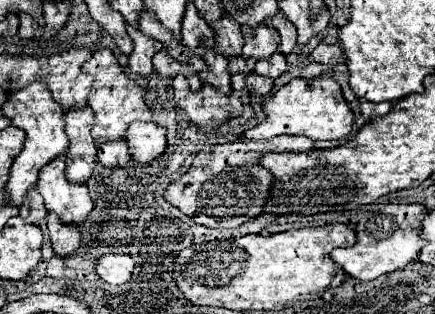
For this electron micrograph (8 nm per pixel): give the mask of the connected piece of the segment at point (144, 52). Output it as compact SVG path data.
M127 27L131 39L133 39L133 51L129 55L129 67L131 71L135 73L141 73L141 75L149 75L153 73L153 55L157 51L161 51L161 43L155 43L155 39L147 39L147 35L143 35L139 29L135 27Z

